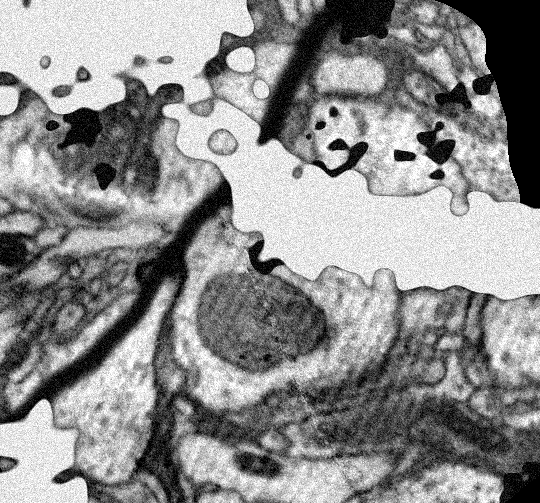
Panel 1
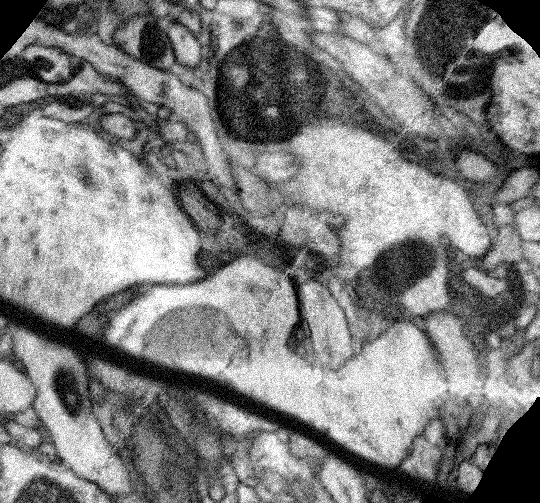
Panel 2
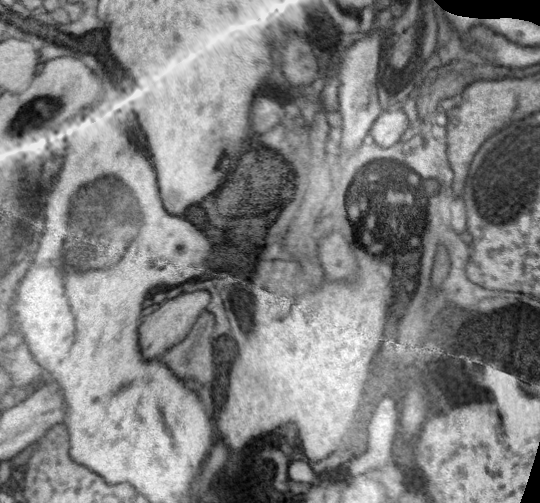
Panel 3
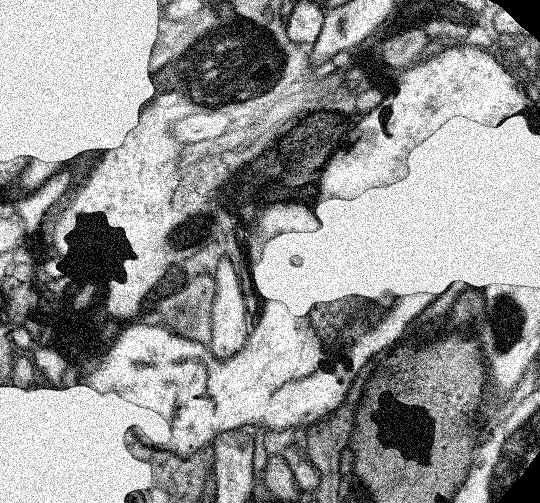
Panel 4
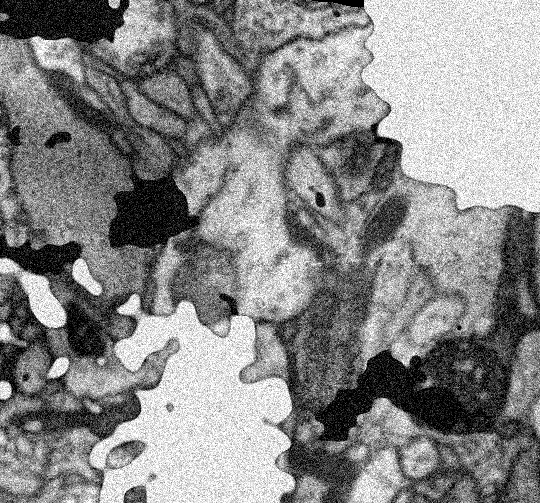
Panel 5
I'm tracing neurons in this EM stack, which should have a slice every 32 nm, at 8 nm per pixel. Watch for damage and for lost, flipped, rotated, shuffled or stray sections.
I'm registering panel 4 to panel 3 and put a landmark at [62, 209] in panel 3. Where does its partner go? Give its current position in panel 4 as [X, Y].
[385, 330]

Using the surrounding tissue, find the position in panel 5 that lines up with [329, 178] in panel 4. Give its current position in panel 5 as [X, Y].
[278, 353]

